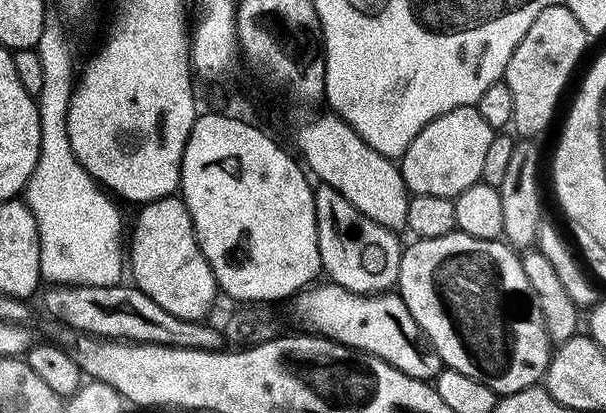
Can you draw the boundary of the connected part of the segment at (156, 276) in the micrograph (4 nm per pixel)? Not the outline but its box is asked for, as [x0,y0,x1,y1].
[129,195,217,320]

